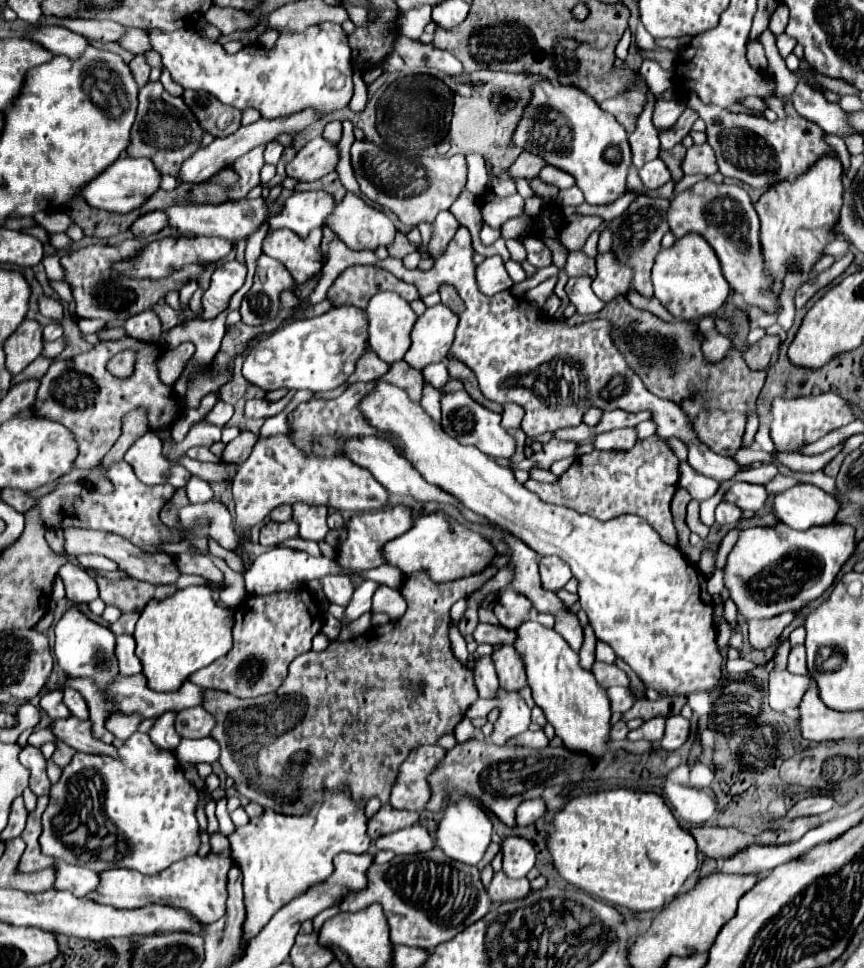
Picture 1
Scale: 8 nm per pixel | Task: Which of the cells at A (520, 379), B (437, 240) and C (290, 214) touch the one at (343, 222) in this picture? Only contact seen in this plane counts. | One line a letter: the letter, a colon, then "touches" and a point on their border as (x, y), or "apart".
A: touches (345, 243)
B: apart
C: touches (331, 214)

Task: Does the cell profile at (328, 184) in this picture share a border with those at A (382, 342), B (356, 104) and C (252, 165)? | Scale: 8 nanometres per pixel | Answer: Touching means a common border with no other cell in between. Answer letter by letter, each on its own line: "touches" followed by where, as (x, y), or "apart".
A: apart
B: apart
C: apart

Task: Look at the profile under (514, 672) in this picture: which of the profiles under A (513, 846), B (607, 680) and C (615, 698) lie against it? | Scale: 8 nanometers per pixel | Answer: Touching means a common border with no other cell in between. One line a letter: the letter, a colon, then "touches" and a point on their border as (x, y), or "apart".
A: apart
B: apart
C: apart

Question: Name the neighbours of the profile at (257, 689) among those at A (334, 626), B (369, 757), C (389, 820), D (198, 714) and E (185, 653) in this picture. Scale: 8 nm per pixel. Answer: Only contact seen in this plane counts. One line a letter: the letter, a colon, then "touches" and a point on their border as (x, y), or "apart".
A: touches (323, 621)
B: touches (279, 686)
C: apart
D: apart
E: touches (229, 648)

